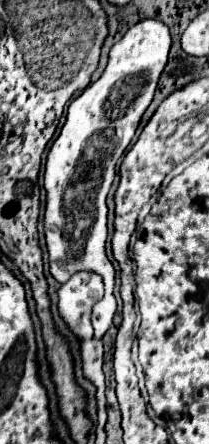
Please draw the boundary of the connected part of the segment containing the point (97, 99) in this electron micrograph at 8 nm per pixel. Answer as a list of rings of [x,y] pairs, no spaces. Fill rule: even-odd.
[[[145,19],[133,25],[119,43],[113,45],[109,51],[109,63],[105,73],[99,81],[89,85],[71,105],[67,113],[67,121],[55,139],[49,155],[47,155],[47,169],[45,169],[45,191],[47,191],[47,203],[45,203],[45,243],[49,253],[49,271],[59,281],[65,283],[73,273],[77,271],[91,271],[101,275],[105,293],[113,297],[113,285],[115,285],[115,271],[111,261],[105,255],[105,239],[107,239],[107,205],[105,197],[109,193],[109,187],[115,177],[115,165],[125,153],[127,145],[131,143],[135,129],[141,121],[141,115],[145,113],[147,105],[153,99],[159,75],[163,73],[167,65],[167,55],[171,47],[171,35],[169,29],[155,19]],[[83,161],[89,161],[87,169],[77,175],[75,171],[83,165]]]

